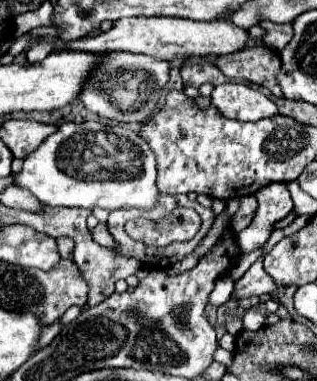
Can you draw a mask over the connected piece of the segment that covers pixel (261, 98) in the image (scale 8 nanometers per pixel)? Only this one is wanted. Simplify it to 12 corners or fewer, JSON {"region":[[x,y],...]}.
{"region":[[244,83],[214,87],[224,117],[258,121],[278,113],[264,93]]}

